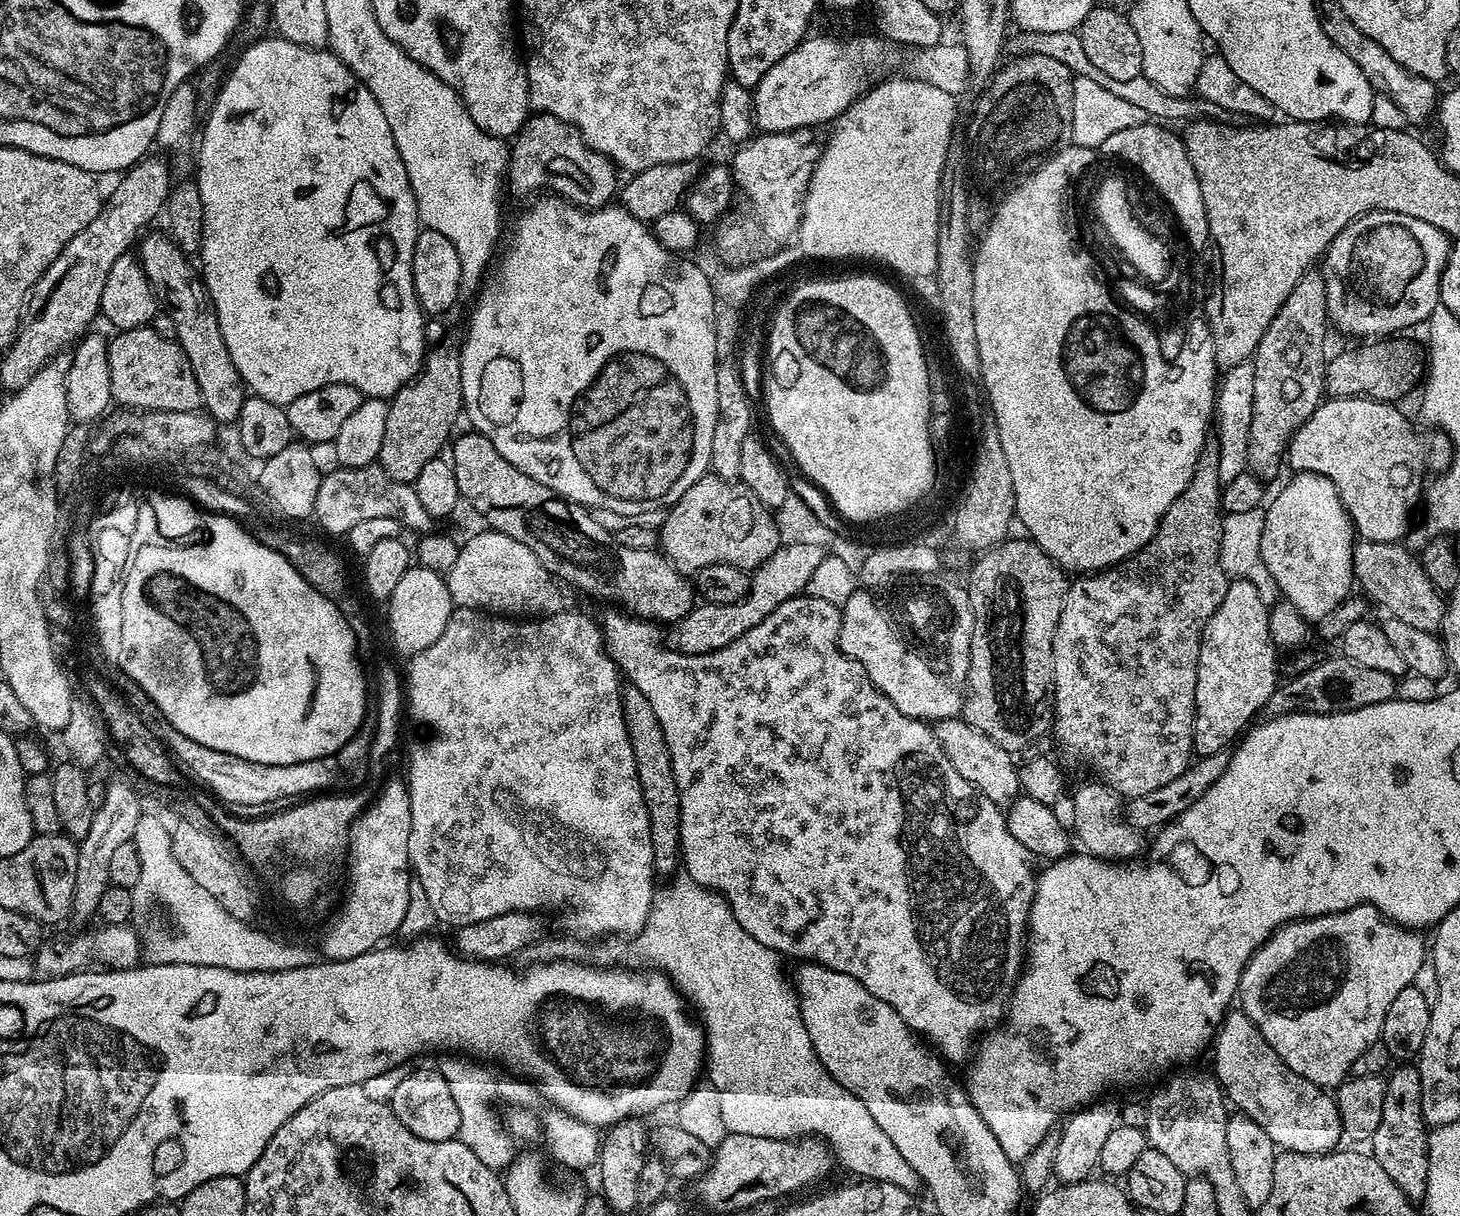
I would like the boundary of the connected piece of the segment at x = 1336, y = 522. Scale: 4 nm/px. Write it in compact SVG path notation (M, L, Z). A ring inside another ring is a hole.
M1298 472L1291 478L1293 480L1273 500L1271 497L1264 508L1262 561L1277 583L1279 595L1287 603L1292 604L1294 610L1298 610L1298 614L1302 614L1304 620L1317 622L1326 618L1353 591L1354 529L1352 519L1348 517L1348 512L1340 501L1338 490L1334 482L1330 482L1330 478L1313 472Z

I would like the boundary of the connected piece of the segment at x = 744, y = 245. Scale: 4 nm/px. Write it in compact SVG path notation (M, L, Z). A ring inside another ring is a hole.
M799 128L796 132L769 132L735 149L736 157L730 160L732 183L737 193L748 199L752 209L745 216L725 219L725 224L716 232L716 252L725 260L725 265L753 263L754 258L779 251L787 240L789 243L795 237L808 183L822 151L821 141L819 144L812 135L807 128Z

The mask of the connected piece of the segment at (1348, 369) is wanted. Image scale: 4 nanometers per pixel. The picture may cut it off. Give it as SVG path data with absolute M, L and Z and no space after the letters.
M1398 338L1395 340L1388 340L1385 342L1368 342L1365 348L1352 348L1349 352L1340 352L1336 357L1334 355L1327 361L1327 372L1325 374L1324 386L1329 397L1335 398L1337 396L1369 396L1372 400L1382 400L1385 402L1400 402L1400 399L1411 390L1416 384L1416 379L1421 379L1422 376L1422 356L1416 353L1416 348L1412 344L1407 344L1406 341L1400 340L1404 338Z

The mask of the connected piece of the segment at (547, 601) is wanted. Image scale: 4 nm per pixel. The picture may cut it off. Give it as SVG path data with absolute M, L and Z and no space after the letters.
M483 531L460 544L458 562L454 562L454 566L446 573L448 589L456 608L474 608L489 614L507 614L512 618L543 618L565 611L564 596L560 593L561 585L546 570L546 566L542 566L530 546L522 546L522 542L510 538L504 532Z

